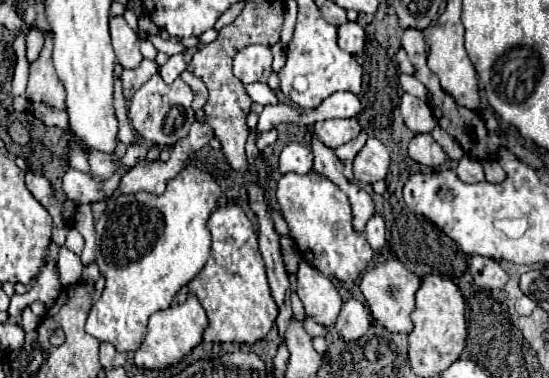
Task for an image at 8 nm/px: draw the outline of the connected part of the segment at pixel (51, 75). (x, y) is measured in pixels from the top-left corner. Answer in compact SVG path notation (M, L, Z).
M53 33L45 39L45 47L35 63L31 63L31 75L27 85L27 99L29 101L41 101L47 107L65 111L65 87L57 79L57 73L51 63L51 51L53 51Z

